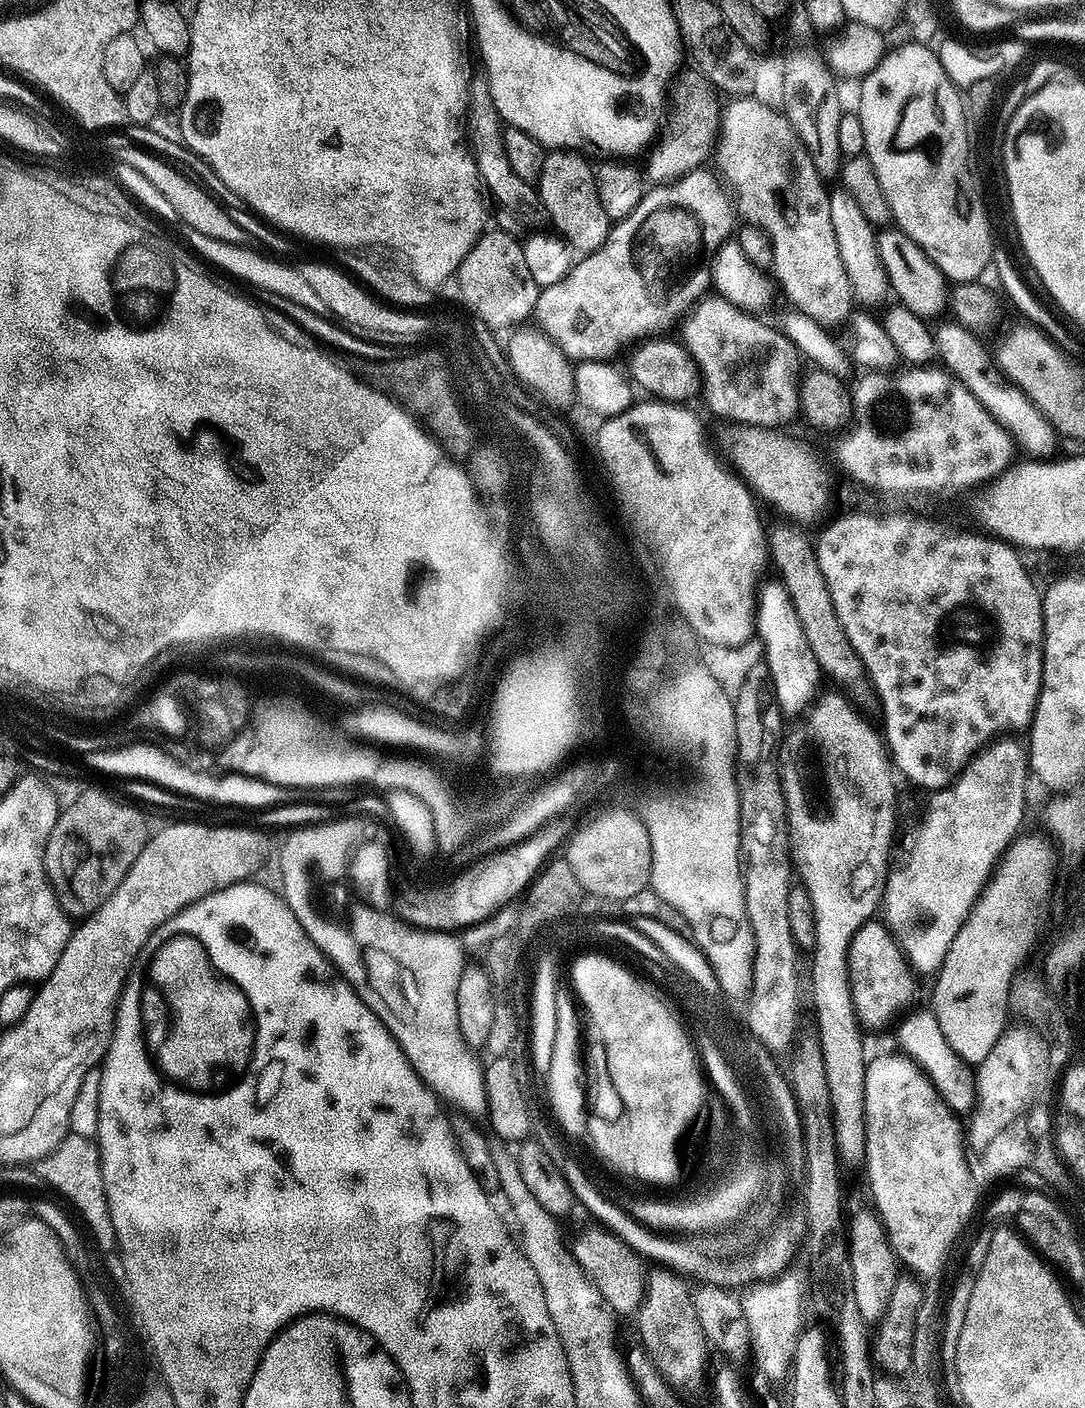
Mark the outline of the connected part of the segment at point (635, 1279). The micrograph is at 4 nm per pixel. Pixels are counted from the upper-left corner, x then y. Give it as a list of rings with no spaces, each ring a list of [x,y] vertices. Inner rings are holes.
[[[600,1226],[593,1227],[593,1229],[593,1232],[578,1237],[576,1244],[574,1240],[576,1260],[585,1268],[594,1284],[598,1286],[602,1298],[617,1317],[635,1317],[647,1290],[649,1273],[646,1271],[646,1261],[634,1249],[626,1246],[626,1242],[618,1239],[613,1232]]]

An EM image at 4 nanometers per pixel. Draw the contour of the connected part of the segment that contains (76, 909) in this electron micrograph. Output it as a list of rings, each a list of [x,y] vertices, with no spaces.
[[[100,788],[82,791],[76,800],[61,811],[44,851],[44,865],[48,879],[53,884],[56,895],[69,907],[73,915],[82,916],[100,908],[102,902],[112,896],[121,884],[122,878],[137,861],[150,835],[150,827],[145,816],[134,806],[135,803],[122,802]]]

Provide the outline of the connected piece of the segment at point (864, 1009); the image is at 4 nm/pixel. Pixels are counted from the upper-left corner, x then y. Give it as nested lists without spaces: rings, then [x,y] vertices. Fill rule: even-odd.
[[[873,918],[854,934],[848,947],[848,982],[856,1019],[865,1029],[884,1028],[903,1008],[911,1006],[916,996],[915,978],[904,951],[888,931],[887,924]]]

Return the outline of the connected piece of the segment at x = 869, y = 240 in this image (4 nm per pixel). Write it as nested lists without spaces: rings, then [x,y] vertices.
[[[843,188],[833,189],[829,196],[830,200],[830,222],[833,223],[834,236],[838,243],[838,252],[841,255],[842,264],[846,269],[846,278],[850,278],[852,295],[861,305],[880,304],[884,299],[889,299],[890,289],[888,286],[888,275],[882,266],[881,255],[878,254],[877,231],[870,224],[858,202],[850,197]]]

